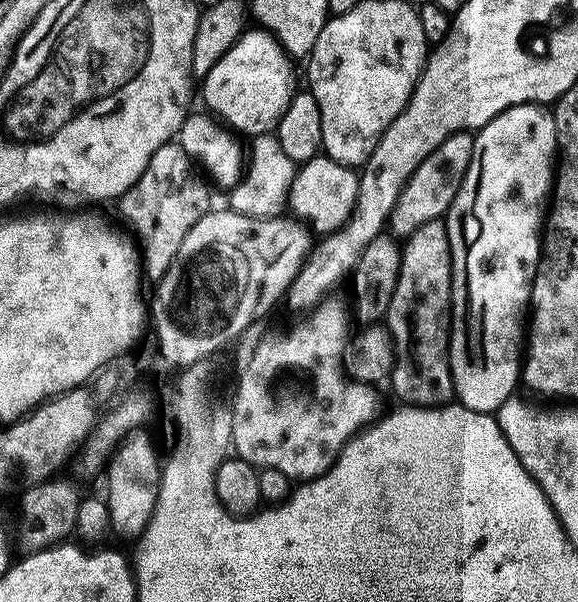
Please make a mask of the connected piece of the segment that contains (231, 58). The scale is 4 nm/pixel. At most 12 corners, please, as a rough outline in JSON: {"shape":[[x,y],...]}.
{"shape":[[246,30],[203,78],[204,107],[249,138],[273,132],[293,64]]}

